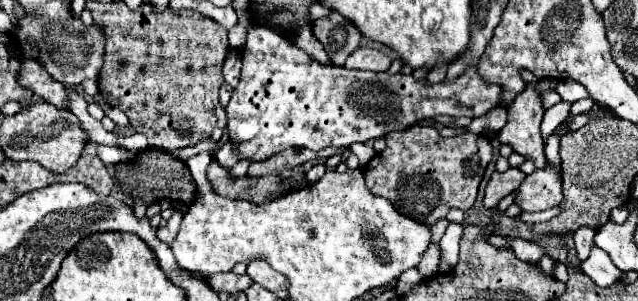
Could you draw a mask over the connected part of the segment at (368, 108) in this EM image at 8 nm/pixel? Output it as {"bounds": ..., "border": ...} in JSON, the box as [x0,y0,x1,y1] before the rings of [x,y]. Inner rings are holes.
{"bounds":[226,26,502,162],"border":[[[252,26],[250,32],[248,32],[248,42],[242,50],[242,74],[240,74],[240,82],[238,86],[234,88],[232,92],[232,98],[226,106],[226,118],[228,118],[228,138],[230,142],[234,144],[234,148],[238,150],[238,158],[240,160],[250,160],[250,162],[258,162],[258,160],[266,160],[286,148],[310,148],[314,152],[322,150],[322,148],[328,148],[328,146],[338,146],[338,148],[344,148],[344,146],[350,146],[354,142],[368,142],[368,140],[376,140],[376,138],[382,138],[386,136],[388,132],[394,132],[394,130],[404,130],[404,128],[410,128],[414,122],[420,122],[420,120],[426,120],[426,118],[434,118],[438,114],[448,114],[448,116],[468,116],[468,118],[478,118],[482,114],[486,114],[488,110],[492,110],[494,106],[498,106],[500,102],[500,92],[502,88],[500,86],[488,86],[476,72],[476,68],[468,68],[466,74],[462,74],[456,82],[440,82],[440,84],[434,84],[430,86],[426,80],[414,80],[412,76],[404,76],[404,74],[394,74],[390,76],[388,72],[362,72],[362,70],[348,70],[348,68],[338,68],[338,66],[332,66],[332,64],[320,64],[316,62],[314,58],[310,58],[306,52],[302,52],[300,48],[296,48],[290,40],[286,40],[284,36],[276,34],[274,30],[270,28],[264,28],[264,26]]]}

